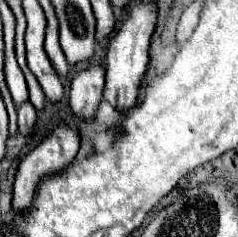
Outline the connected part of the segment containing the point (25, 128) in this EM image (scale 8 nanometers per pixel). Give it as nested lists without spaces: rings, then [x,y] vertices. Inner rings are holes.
[[[27,101],[27,103],[23,103],[23,107],[19,107],[17,113],[19,113],[19,121],[17,121],[19,133],[21,133],[21,135],[29,135],[31,129],[33,129],[33,125],[35,125],[35,119],[37,119],[35,109],[33,109],[31,103]]]

